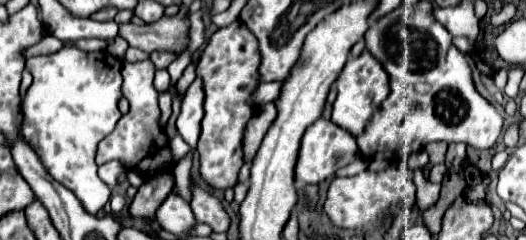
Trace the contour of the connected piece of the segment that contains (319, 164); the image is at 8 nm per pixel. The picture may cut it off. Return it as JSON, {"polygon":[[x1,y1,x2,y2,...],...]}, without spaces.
{"polygon":[[319,118,305,130,301,150,299,150,299,160,295,166,295,178,297,178,297,182,303,182,303,184,319,184,319,182,331,178,339,168,347,166,355,158,357,158,355,136,349,134,347,130,343,130,341,126,333,124,331,120]]}

